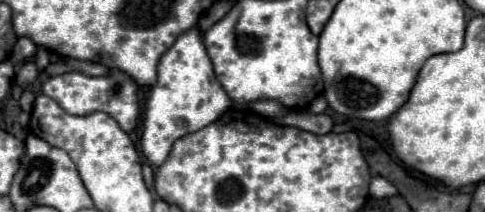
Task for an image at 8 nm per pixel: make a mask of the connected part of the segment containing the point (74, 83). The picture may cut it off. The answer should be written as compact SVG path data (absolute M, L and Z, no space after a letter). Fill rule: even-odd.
M117 69L111 71L111 77L85 77L81 73L55 75L43 85L43 93L47 97L55 99L71 115L89 115L95 111L103 111L103 113L115 117L115 121L125 131L131 131L133 127L136 127L140 114L135 81Z

